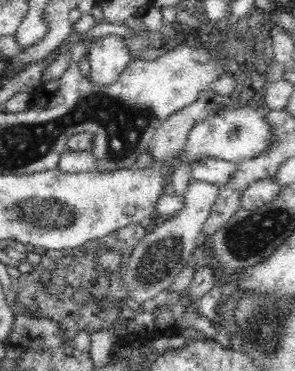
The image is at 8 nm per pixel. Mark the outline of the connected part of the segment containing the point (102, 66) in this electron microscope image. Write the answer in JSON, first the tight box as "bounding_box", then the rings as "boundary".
{"bounding_box":[88,36,132,86],"boundary":[[[104,36],[92,44],[88,53],[90,77],[96,86],[114,84],[132,62],[131,52],[122,36]]]}

